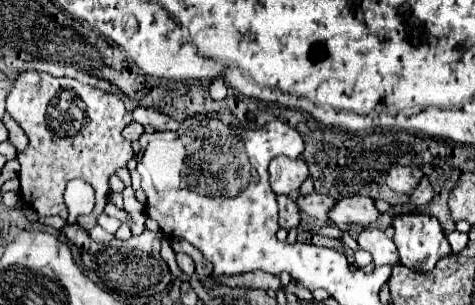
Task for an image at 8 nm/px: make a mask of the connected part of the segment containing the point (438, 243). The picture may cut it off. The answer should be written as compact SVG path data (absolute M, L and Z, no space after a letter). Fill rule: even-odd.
M403 214L393 220L395 236L393 242L397 244L401 264L407 266L409 270L415 272L431 272L437 266L437 260L445 258L451 254L449 242L445 238L445 232L441 230L439 222L435 216L423 216L423 214Z

